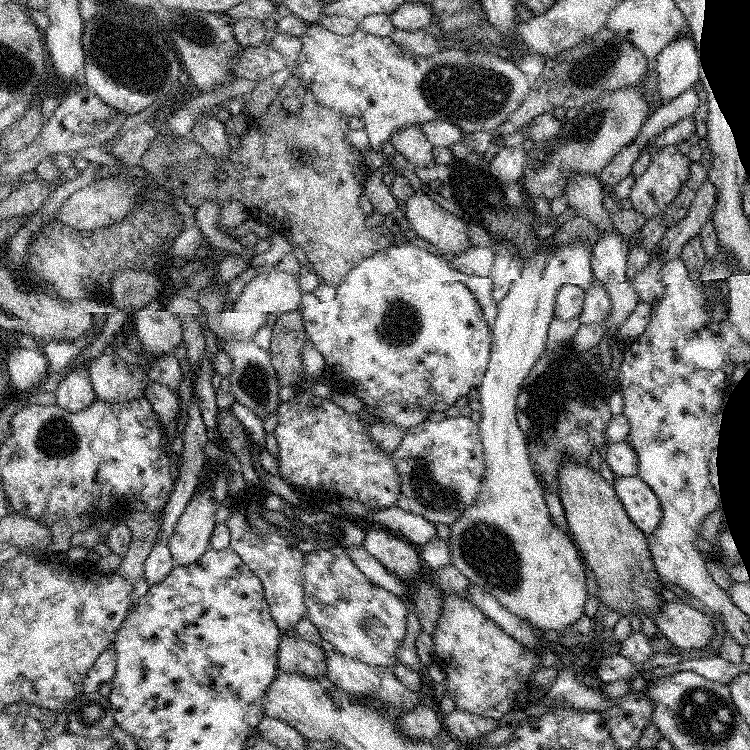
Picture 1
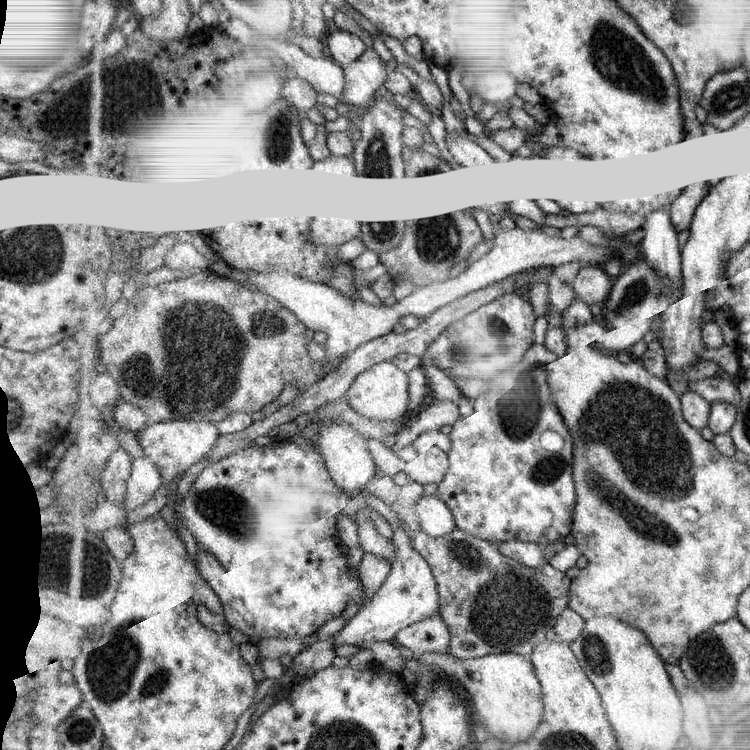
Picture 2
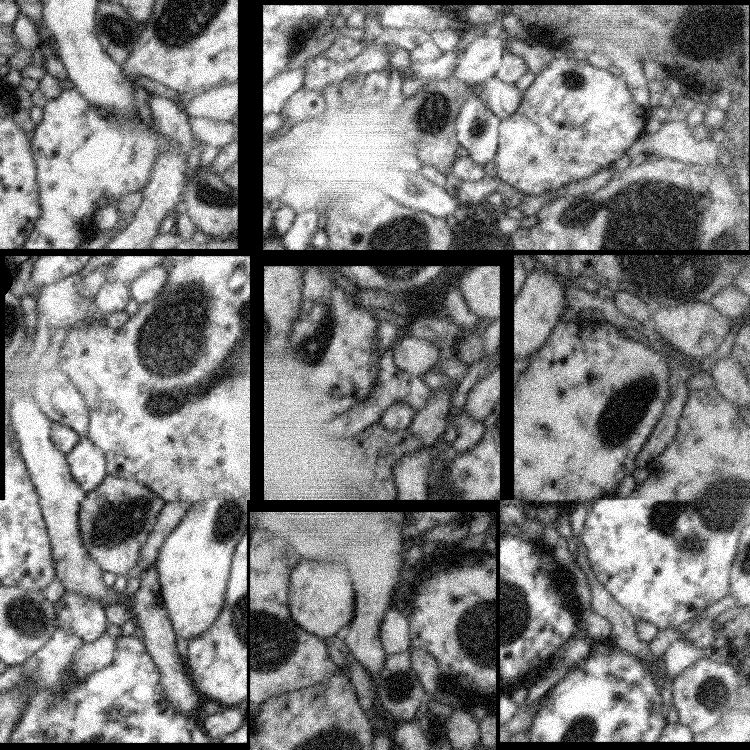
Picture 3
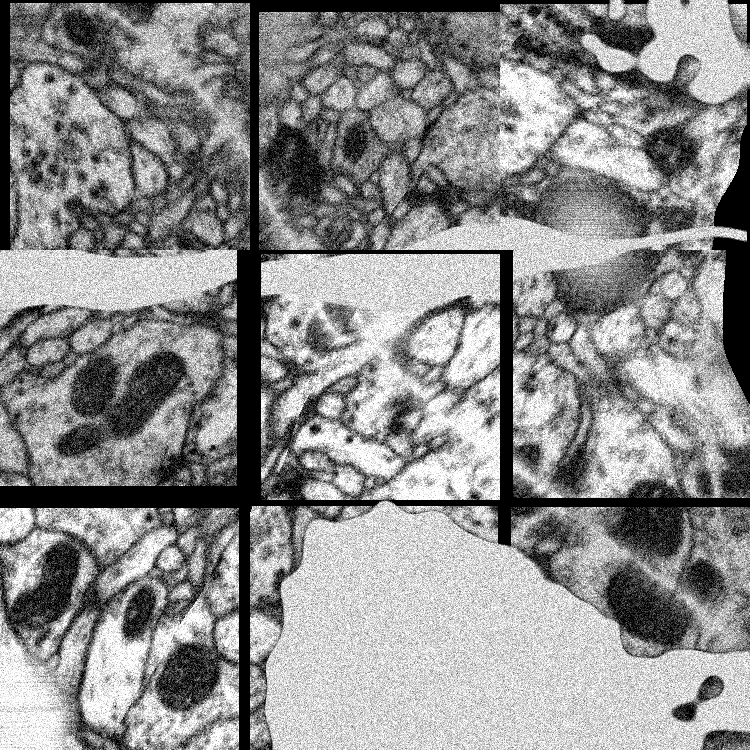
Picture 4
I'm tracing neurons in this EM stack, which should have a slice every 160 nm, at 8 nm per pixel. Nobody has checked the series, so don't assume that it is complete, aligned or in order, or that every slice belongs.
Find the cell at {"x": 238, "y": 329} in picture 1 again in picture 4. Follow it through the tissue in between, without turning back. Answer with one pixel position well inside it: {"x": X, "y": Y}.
{"x": 435, "y": 339}

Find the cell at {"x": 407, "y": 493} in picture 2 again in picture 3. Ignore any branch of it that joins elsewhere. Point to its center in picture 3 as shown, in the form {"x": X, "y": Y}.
{"x": 429, "y": 425}

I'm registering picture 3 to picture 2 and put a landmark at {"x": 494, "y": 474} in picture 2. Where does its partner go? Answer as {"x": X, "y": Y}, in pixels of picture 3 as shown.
{"x": 349, "y": 361}

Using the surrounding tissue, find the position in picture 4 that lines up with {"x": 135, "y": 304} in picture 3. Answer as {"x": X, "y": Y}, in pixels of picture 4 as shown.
{"x": 69, "y": 348}

